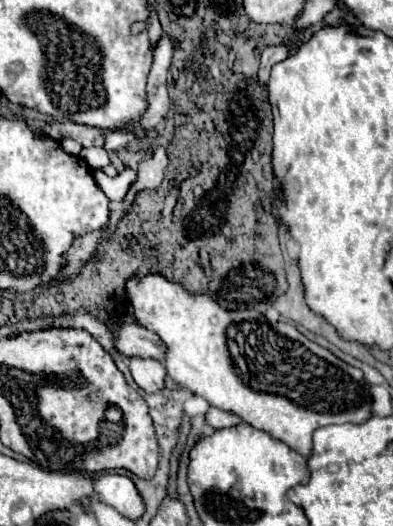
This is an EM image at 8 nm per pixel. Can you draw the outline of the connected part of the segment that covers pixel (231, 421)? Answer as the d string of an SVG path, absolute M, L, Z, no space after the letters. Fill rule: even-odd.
M210 407L208 413L206 413L206 423L214 429L222 429L222 427L232 427L232 425L238 425L242 423L242 419L234 413L228 413L228 411L222 411L222 409L216 409L216 407Z

